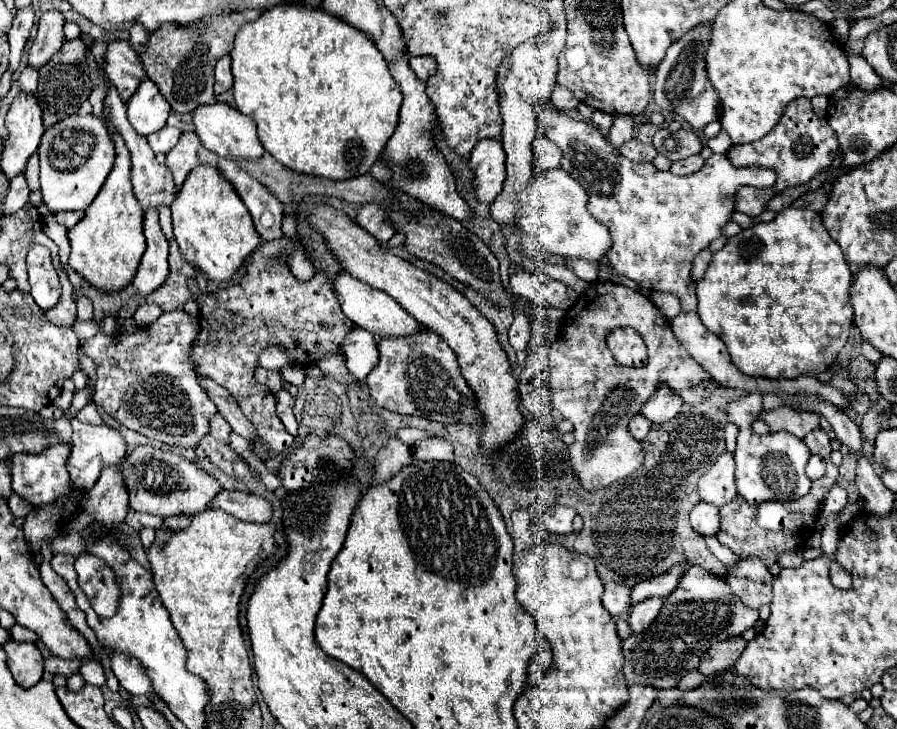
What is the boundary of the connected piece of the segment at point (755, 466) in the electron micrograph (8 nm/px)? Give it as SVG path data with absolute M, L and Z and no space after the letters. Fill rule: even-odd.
M749 393L727 403L729 421L739 425L735 449L737 493L745 497L745 501L753 507L757 507L763 501L797 501L811 487L811 481L805 475L805 465L811 453L801 439L791 437L789 433L769 433L763 437L753 433L751 423L761 413L761 409L763 409L761 393Z

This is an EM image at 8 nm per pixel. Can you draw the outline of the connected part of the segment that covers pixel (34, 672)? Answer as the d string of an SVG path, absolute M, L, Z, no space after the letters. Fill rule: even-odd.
M7 641L3 645L7 653L7 667L21 687L33 687L43 675L43 657L35 643Z

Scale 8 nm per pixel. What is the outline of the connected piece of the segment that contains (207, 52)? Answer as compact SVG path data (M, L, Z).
M245 9L233 13L211 15L197 21L195 25L163 23L157 31L149 33L145 53L139 55L143 69L151 81L157 83L163 97L169 101L171 109L177 113L191 113L201 103L211 103L213 93L213 67L215 63L233 49L233 39L237 29L261 15L261 9Z

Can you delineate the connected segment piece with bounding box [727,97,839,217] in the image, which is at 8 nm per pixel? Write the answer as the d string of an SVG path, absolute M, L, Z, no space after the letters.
M797 97L787 105L783 117L775 125L775 129L771 129L771 133L767 133L765 137L749 145L733 145L727 151L727 157L735 167L769 167L777 175L777 183L769 189L757 189L749 185L739 187L735 193L735 211L741 211L749 217L759 215L771 197L779 195L787 187L805 185L817 173L827 169L835 159L837 149L839 149L839 143L835 141L835 133L831 133L827 119L821 119L815 115L811 101L807 97Z

